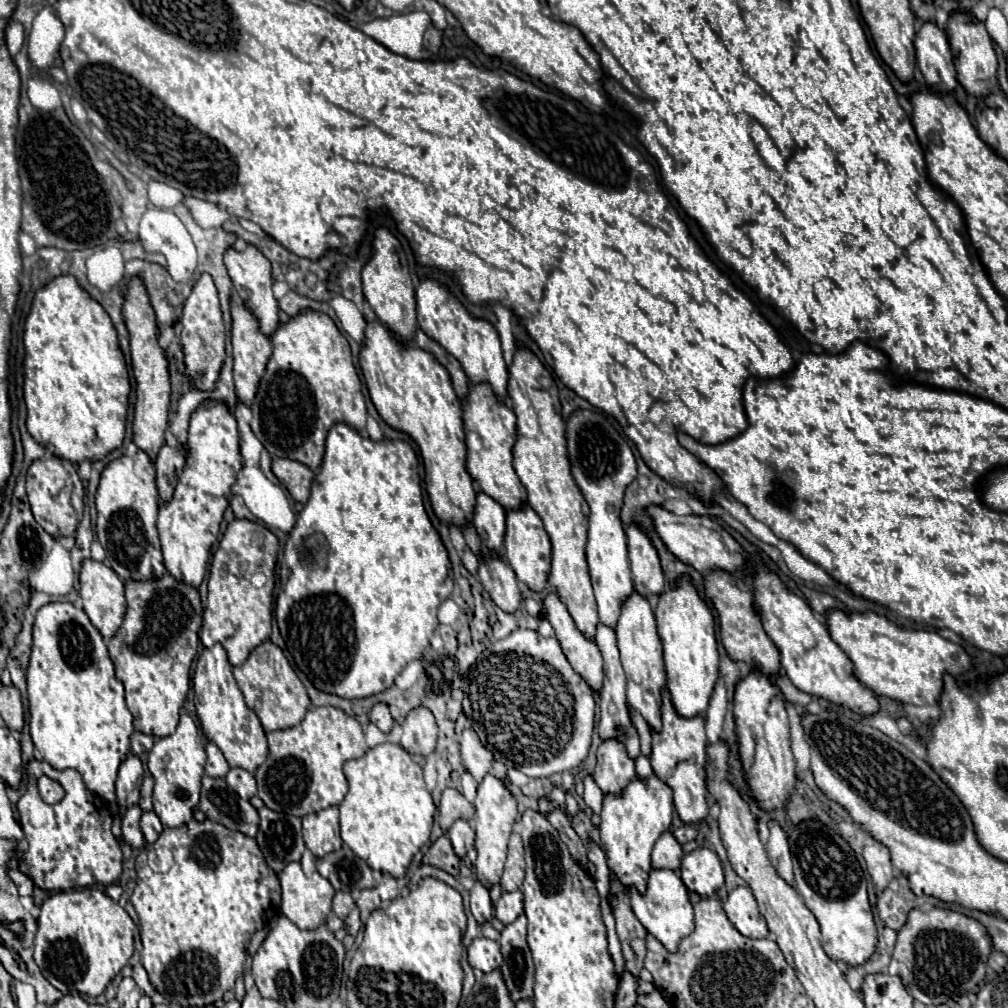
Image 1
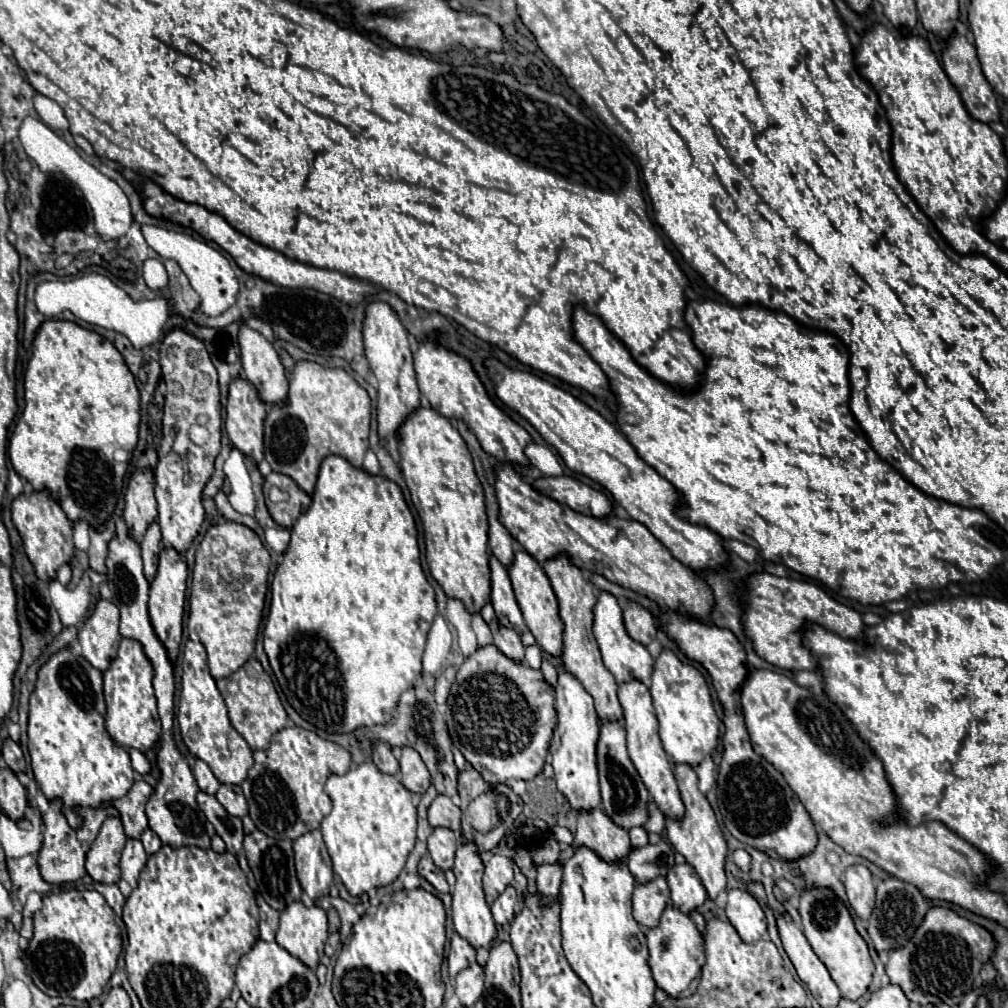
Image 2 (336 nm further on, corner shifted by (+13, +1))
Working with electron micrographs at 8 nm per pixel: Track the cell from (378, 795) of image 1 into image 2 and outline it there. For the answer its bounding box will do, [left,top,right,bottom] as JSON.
[321,761,417,895]

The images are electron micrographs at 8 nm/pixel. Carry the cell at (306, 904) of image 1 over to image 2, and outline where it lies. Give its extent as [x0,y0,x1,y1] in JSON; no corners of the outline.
[275,901,329,969]

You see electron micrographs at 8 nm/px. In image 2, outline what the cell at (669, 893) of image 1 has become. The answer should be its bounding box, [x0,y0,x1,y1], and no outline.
[647,905,705,997]

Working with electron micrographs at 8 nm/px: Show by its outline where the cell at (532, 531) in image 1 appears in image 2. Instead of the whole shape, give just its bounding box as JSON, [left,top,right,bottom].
[509,549,561,655]

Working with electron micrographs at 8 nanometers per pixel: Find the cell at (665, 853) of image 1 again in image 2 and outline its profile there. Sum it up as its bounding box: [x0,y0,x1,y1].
[633,879,669,927]

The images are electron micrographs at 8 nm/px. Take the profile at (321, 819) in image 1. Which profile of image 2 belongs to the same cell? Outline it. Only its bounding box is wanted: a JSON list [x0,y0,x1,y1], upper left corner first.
[293,829,335,899]

